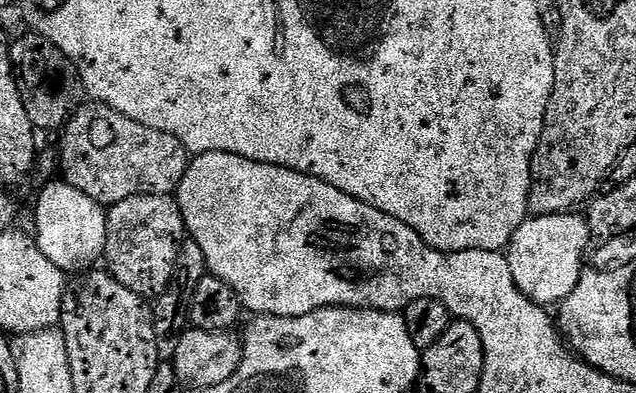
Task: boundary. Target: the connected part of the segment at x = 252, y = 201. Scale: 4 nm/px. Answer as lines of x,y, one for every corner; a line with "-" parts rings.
200,153
188,164
187,172
183,176
183,181
178,185
177,204
179,214
183,217
183,223
186,232
195,240
195,245
199,248
199,253
203,256
203,261
207,264
206,272
218,281
223,281
239,298
239,304
244,310
247,309
251,315
266,315
269,317
303,317
309,312
311,300
319,307
335,307
340,304
339,297
343,297
347,293
347,289
351,288
352,281
343,273
326,273
325,270
319,269
319,248
323,249
330,243
335,248
335,253
345,260
351,261
351,265
357,272
362,273
365,277
375,277
382,279
383,277
395,277
395,281
399,281
399,277
407,277
407,281
411,281
411,285
419,285
419,281
427,281
427,253
431,249
427,245
423,248
423,253
419,253
419,249
411,249
411,245
415,245
415,241
423,241
421,235
417,235
417,231
413,227
409,227
405,223
401,223
396,217
385,215
377,207
373,207
369,203
359,201
353,195
349,195
344,189
333,187
329,182
322,181
319,177
310,177
309,175
297,175
296,173
284,172
283,169
268,168
266,165
254,165
252,160
246,161
241,155
233,155
232,153

